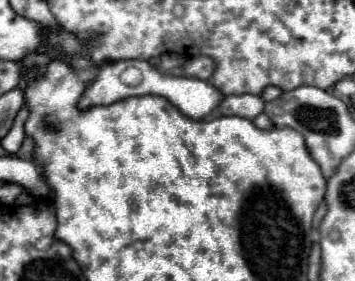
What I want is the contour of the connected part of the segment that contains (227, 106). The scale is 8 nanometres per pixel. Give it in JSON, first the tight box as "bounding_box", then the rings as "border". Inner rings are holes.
{"bounding_box":[218,95,264,121],"border":[[[228,95],[222,99],[218,109],[222,115],[238,115],[252,121],[262,113],[264,101],[258,95]]]}

